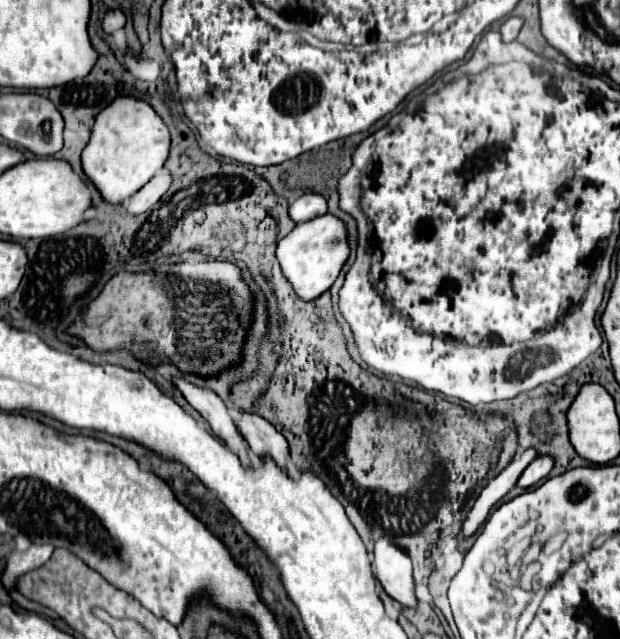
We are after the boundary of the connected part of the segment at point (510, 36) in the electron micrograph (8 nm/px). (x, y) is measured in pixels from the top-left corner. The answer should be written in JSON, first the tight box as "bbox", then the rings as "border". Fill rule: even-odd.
{"bbox":[501,17,523,43],"border":[[[509,17],[503,25],[501,25],[501,39],[505,41],[505,43],[511,43],[511,41],[515,41],[515,37],[517,37],[517,33],[521,31],[521,25],[523,25],[523,19],[519,19],[519,17]]]}

